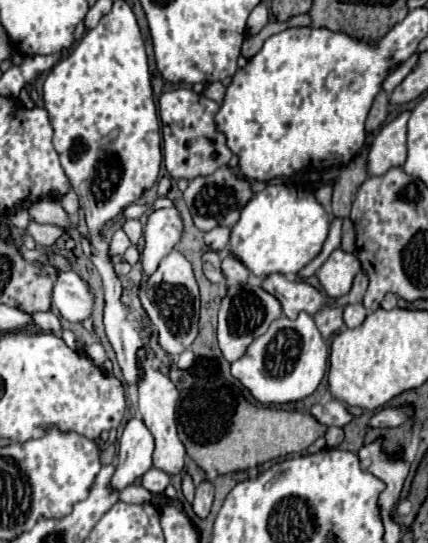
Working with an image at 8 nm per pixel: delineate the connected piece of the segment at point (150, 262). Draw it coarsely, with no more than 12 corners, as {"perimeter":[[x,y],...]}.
{"perimeter":[[175,207],[155,211],[143,229],[143,281],[177,245],[183,223]]}

